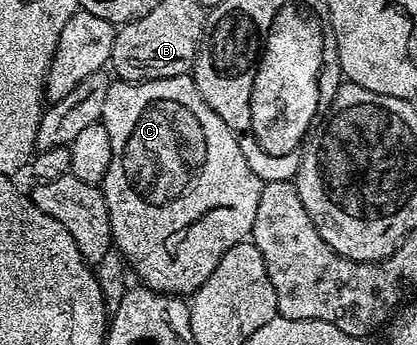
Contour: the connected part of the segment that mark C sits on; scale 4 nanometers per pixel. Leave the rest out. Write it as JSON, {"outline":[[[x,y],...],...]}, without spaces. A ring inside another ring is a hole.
{"outline":[[[189,74],[145,80],[141,84],[114,79],[103,102],[100,123],[105,125],[113,150],[111,166],[107,166],[107,174],[99,187],[105,193],[116,251],[125,257],[132,275],[138,276],[141,279],[138,281],[152,292],[166,292],[169,296],[179,297],[196,292],[203,282],[207,282],[207,278],[211,278],[211,270],[219,266],[219,258],[223,258],[231,246],[242,243],[252,233],[259,210],[263,182],[254,174],[251,166],[247,166],[247,158],[243,158],[243,150],[239,150],[236,134],[227,126],[227,122],[223,122],[223,118],[219,118],[219,114],[215,114],[215,110],[211,110],[211,106],[207,106],[203,94],[199,94],[197,83]],[[227,206],[233,206],[233,220],[225,220],[223,214],[223,228],[219,228],[219,250],[169,250],[169,240],[177,242],[179,250],[195,224]]]}

